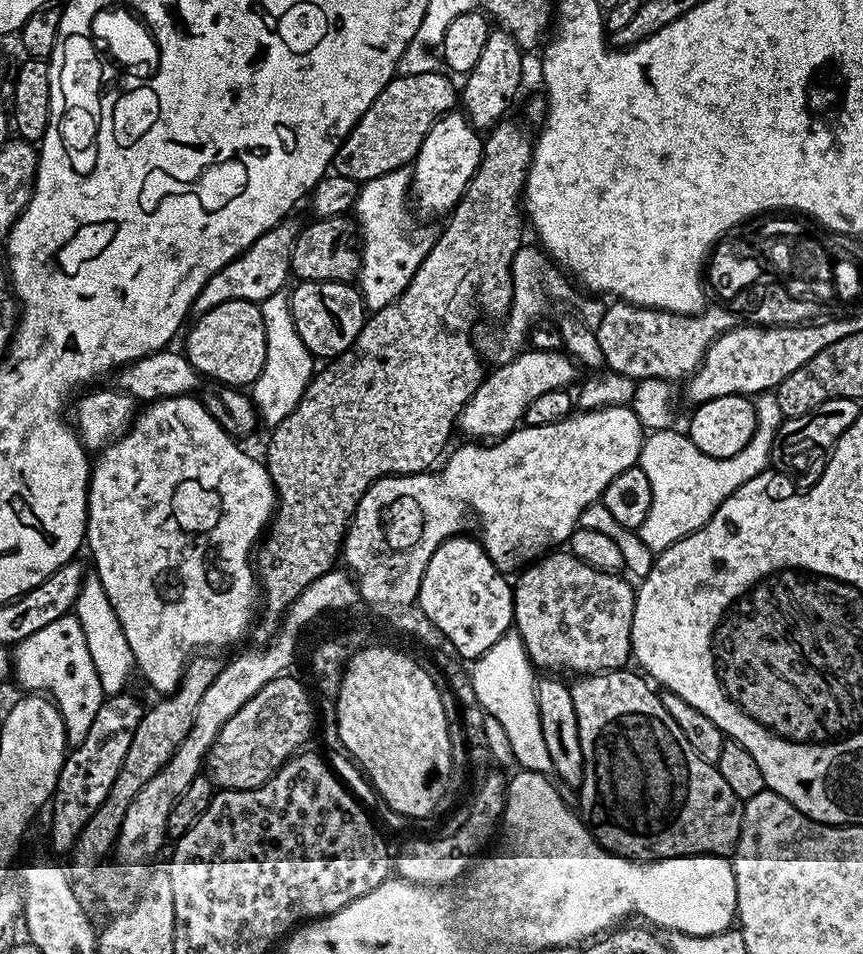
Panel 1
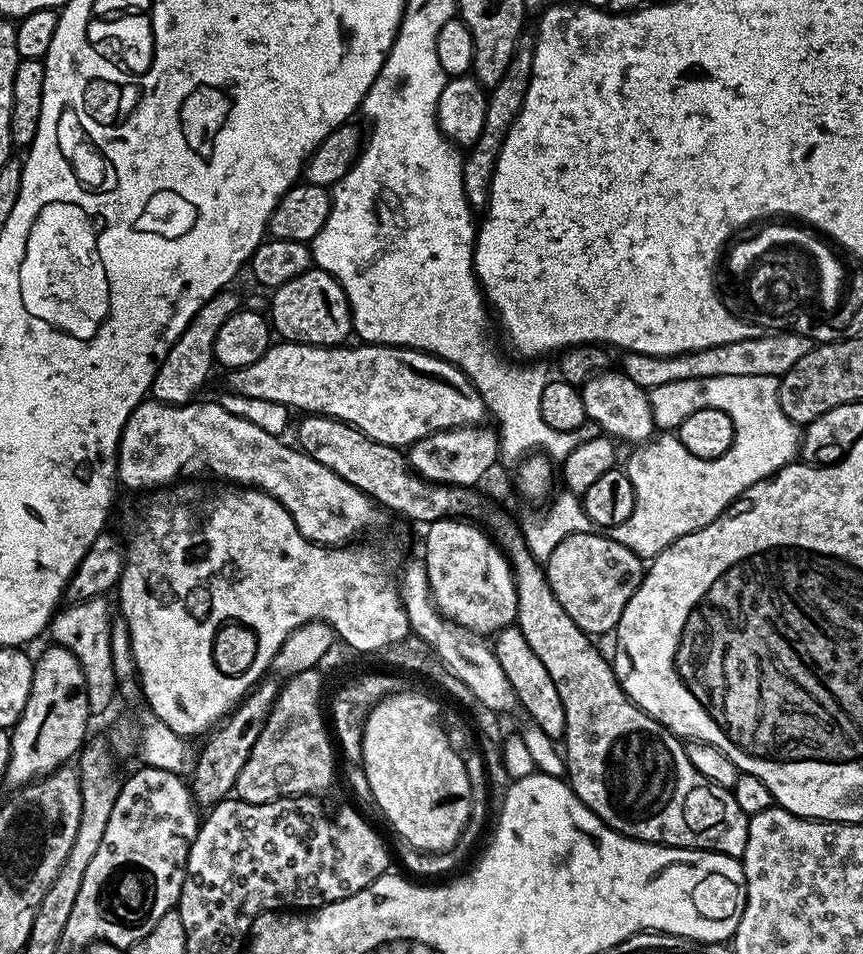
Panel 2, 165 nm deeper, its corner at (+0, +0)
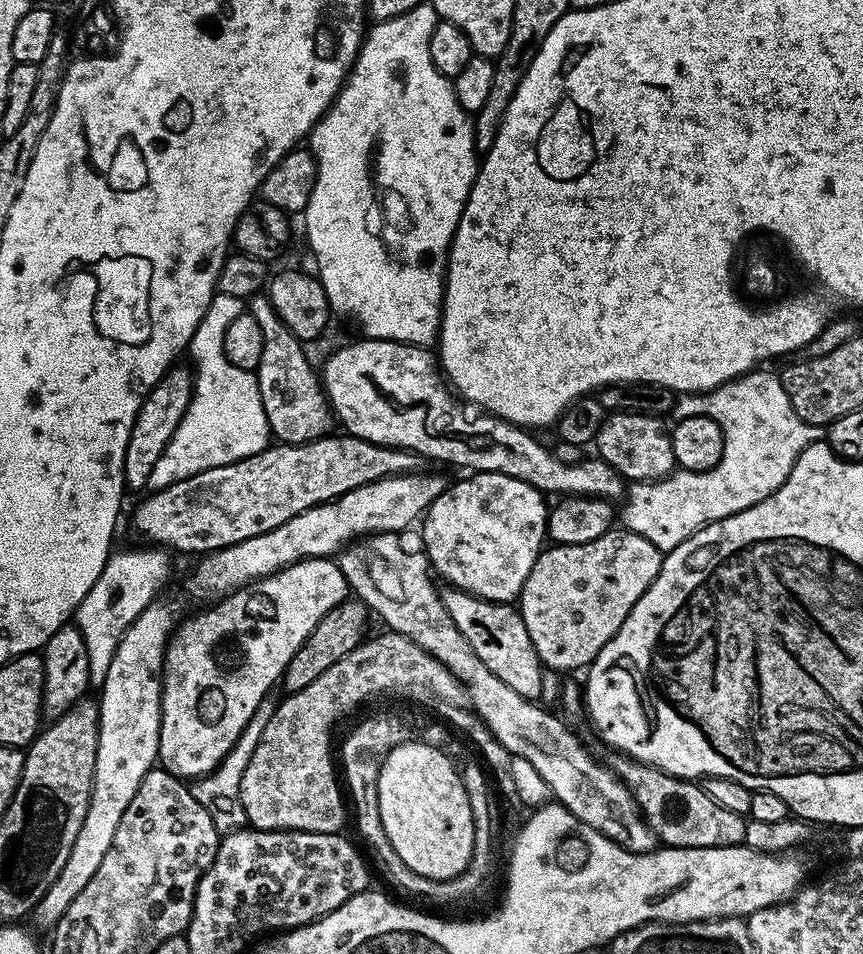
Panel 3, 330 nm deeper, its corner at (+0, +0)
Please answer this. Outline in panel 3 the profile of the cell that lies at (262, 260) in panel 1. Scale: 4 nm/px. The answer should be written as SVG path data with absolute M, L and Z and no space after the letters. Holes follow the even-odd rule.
M173 366L165 372L162 379L144 395L142 406L136 415L134 426L130 430L130 442L126 442L126 458L124 459L124 482L129 489L148 488L150 473L158 458L166 450L170 438L174 438L174 430L178 430L178 422L188 412L192 401L192 385L194 372L191 367Z

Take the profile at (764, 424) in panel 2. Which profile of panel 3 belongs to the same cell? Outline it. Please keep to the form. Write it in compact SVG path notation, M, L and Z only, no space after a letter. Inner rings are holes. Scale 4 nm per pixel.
M753 370L711 392L689 392L677 399L677 415L711 416L720 424L724 435L722 458L708 472L673 470L660 480L629 483L622 497L623 527L646 538L646 542L654 542L659 552L667 554L698 529L738 514L774 494L786 482L802 450L825 439L821 425L802 422L794 414L779 375L764 371Z

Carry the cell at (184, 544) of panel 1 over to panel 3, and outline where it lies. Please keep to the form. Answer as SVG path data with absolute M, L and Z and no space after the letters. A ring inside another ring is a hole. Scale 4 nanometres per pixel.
M309 558L299 560L297 564L290 564L280 572L269 576L263 576L260 580L254 580L237 588L235 592L223 597L213 608L192 616L184 625L181 623L175 629L174 635L168 641L168 648L164 651L164 675L160 690L160 755L159 763L173 776L181 778L199 778L207 776L228 757L229 752L236 747L238 738L243 734L244 727L250 722L250 716L261 702L262 696L270 689L277 687L278 681L287 670L287 664L294 658L295 652L306 642L307 636L315 629L328 611L338 607L349 595L350 589L346 578L342 574L339 563L332 558Z

